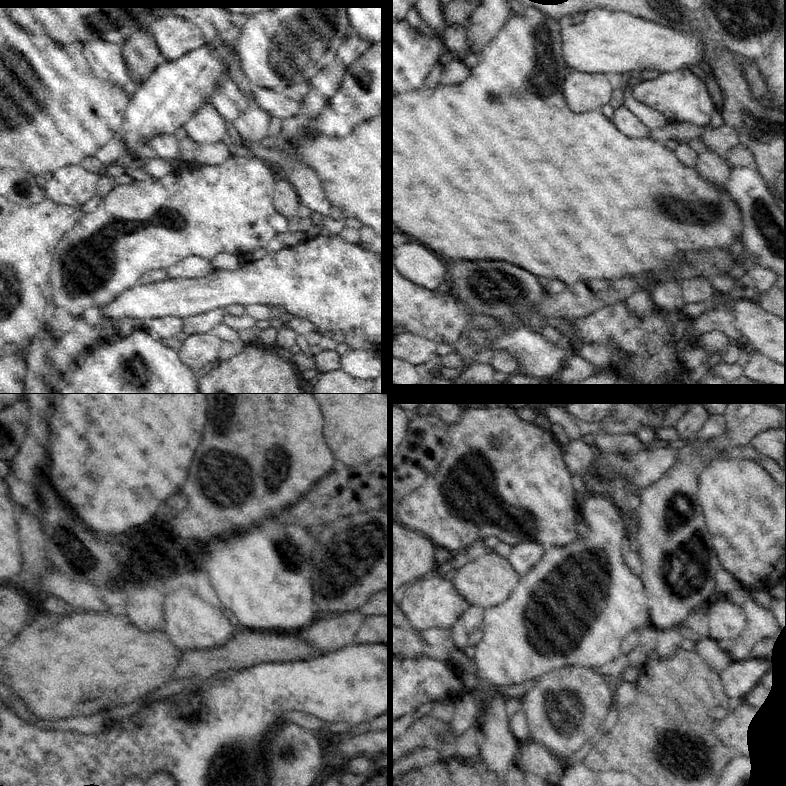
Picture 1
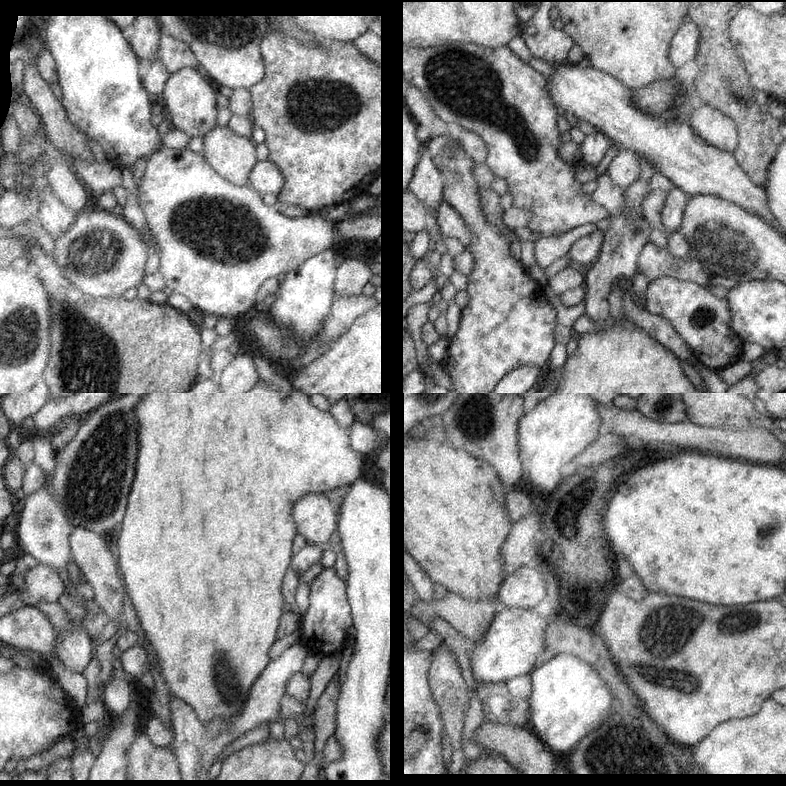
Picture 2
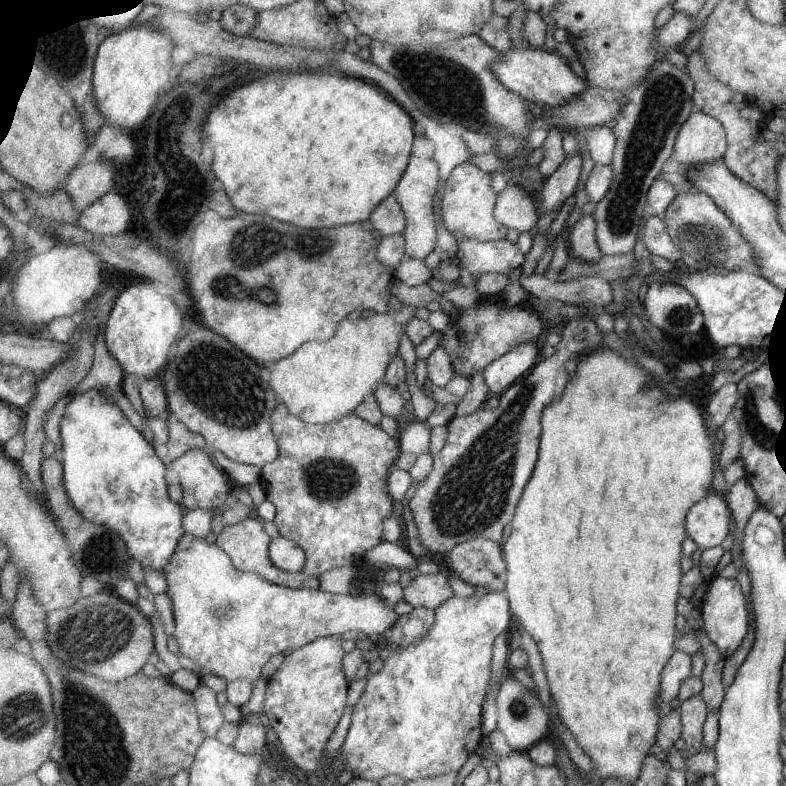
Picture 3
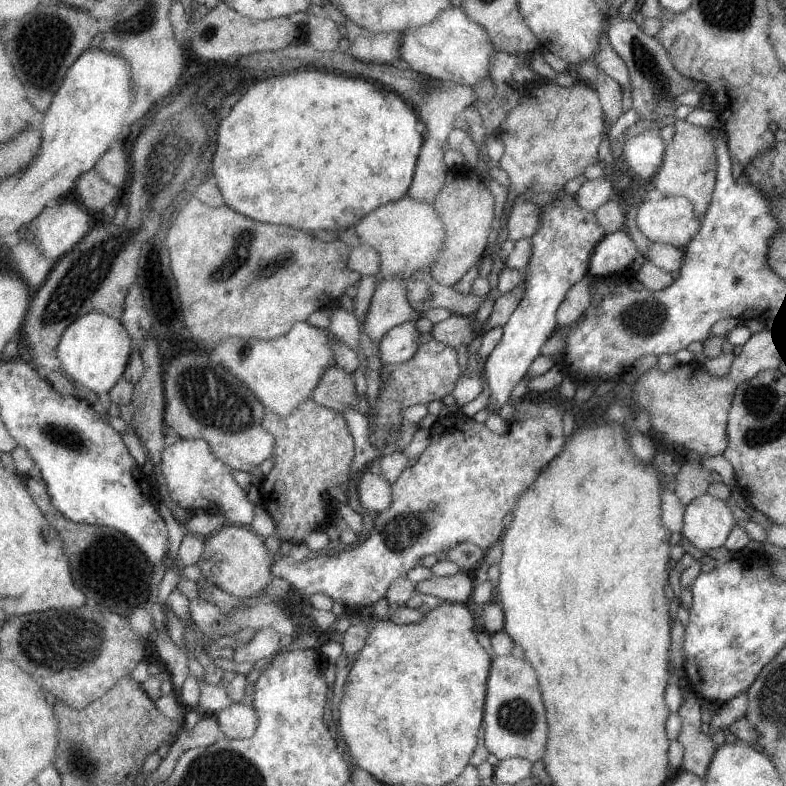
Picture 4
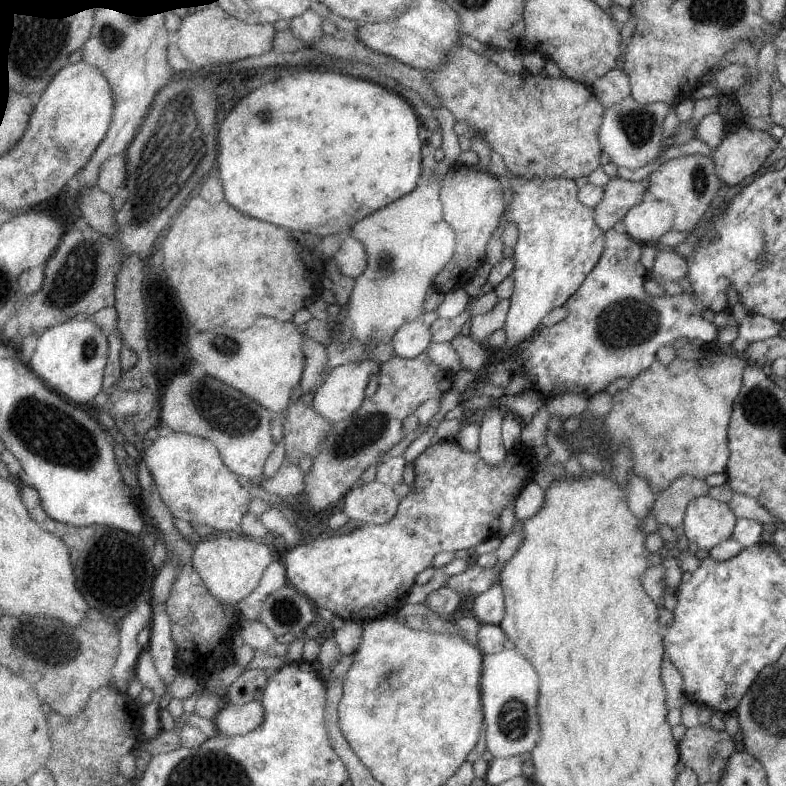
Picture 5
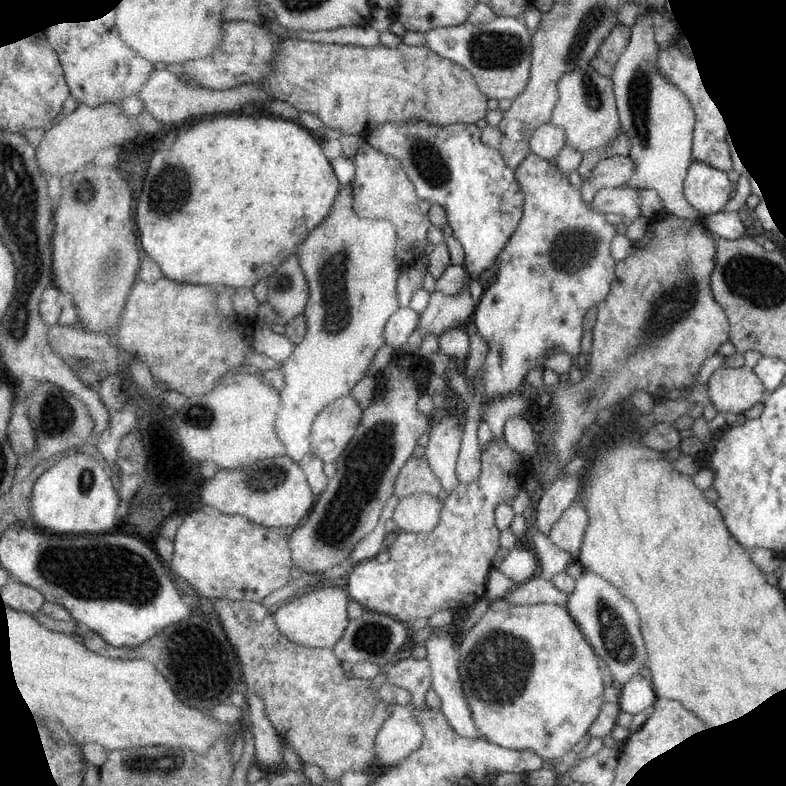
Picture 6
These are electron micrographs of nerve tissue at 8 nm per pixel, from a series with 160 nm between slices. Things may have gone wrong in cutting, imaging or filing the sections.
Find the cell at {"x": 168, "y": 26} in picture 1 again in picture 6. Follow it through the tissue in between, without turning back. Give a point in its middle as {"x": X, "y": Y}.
{"x": 588, "y": 111}

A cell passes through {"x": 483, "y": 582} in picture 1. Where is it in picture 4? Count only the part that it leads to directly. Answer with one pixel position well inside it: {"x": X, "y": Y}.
{"x": 237, "y": 559}

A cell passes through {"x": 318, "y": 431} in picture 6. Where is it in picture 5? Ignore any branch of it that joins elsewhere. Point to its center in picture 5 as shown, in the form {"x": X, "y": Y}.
{"x": 343, "y": 393}

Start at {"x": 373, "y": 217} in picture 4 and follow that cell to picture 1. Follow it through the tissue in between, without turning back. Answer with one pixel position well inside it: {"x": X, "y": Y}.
{"x": 199, "y": 348}

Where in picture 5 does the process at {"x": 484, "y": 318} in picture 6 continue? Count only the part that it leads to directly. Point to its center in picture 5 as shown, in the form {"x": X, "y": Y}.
{"x": 763, "y": 243}

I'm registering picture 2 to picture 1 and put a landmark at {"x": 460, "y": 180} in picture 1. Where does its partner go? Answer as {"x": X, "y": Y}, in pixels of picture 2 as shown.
{"x": 210, "y": 413}

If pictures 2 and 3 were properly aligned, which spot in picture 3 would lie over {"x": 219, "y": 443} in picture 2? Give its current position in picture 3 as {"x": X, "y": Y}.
{"x": 616, "y": 450}

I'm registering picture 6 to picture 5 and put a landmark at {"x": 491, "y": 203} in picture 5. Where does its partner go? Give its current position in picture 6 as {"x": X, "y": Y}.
{"x": 410, "y": 180}

